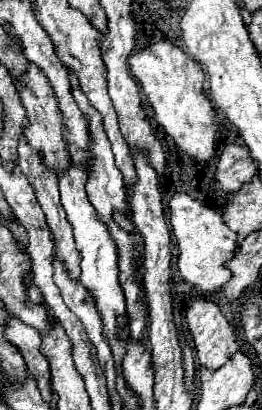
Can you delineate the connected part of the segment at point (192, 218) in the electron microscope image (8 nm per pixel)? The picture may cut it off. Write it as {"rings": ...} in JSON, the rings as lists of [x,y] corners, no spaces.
{"rings":[[[176,193],[168,205],[170,225],[178,243],[178,271],[182,279],[202,291],[218,293],[218,289],[232,279],[232,271],[226,267],[226,263],[238,253],[238,233],[224,223],[216,209],[192,199],[186,193]]]}

